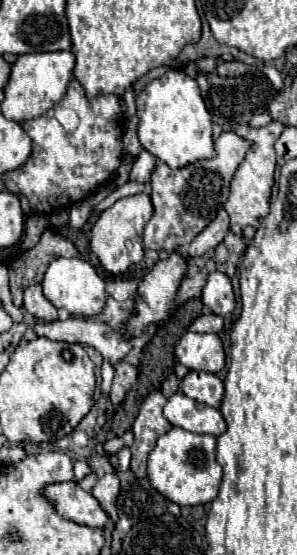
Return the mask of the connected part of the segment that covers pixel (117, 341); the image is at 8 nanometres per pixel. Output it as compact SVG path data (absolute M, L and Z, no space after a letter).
M69 318L65 322L61 320L35 322L31 328L37 336L45 336L49 340L79 342L79 344L93 346L113 366L121 362L131 350L131 342L125 340L123 334L117 334L107 324L99 324L93 320L85 320L85 318Z

